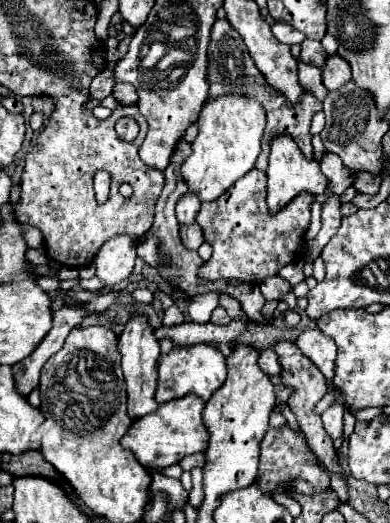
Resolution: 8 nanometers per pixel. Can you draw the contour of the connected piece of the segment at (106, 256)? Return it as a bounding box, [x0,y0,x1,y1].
[95,236,135,288]

